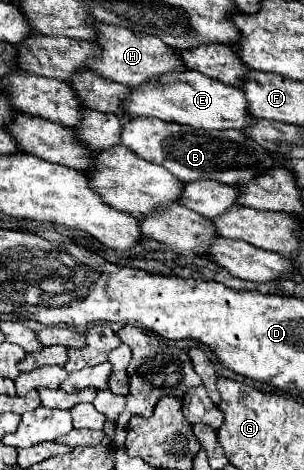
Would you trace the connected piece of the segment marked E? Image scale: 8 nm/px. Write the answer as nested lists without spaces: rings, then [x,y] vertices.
[[[199,71],[169,73],[169,75],[163,75],[159,85],[145,83],[133,89],[133,93],[127,97],[125,111],[127,115],[135,115],[135,117],[141,117],[141,115],[157,117],[163,121],[175,121],[181,125],[189,125],[195,129],[207,129],[207,131],[213,131],[213,129],[245,131],[247,127],[251,127],[251,121],[255,119],[249,113],[247,97],[243,89],[219,83]]]

